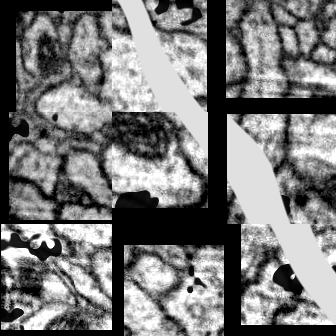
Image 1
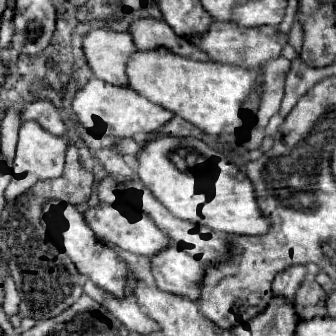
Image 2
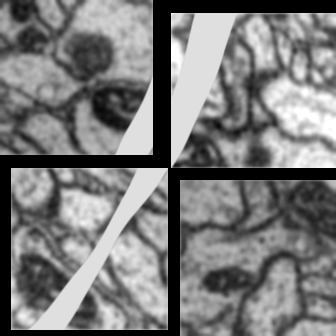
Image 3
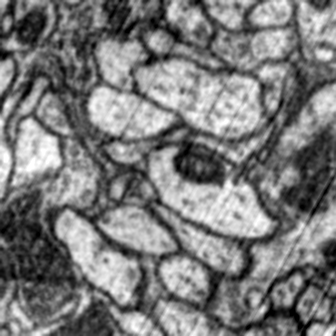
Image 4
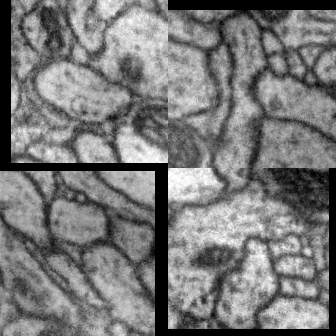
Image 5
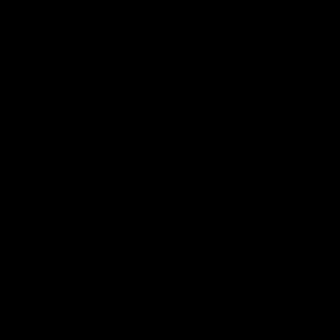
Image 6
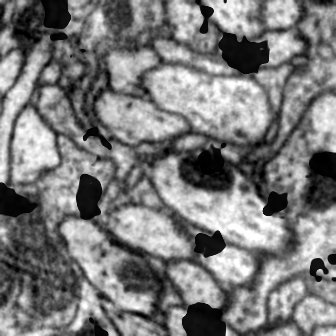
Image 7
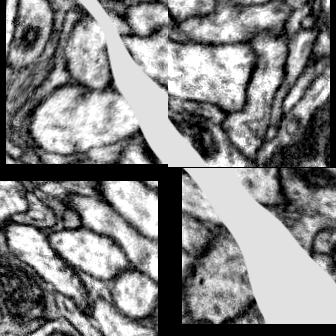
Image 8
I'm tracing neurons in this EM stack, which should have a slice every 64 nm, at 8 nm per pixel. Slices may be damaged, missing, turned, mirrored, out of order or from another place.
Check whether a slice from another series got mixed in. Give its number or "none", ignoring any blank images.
none

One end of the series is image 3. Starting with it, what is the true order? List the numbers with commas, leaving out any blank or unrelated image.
3, 5, 1, 8, 2, 4, 7

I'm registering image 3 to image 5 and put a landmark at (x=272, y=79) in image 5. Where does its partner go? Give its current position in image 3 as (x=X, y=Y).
(x=290, y=91)

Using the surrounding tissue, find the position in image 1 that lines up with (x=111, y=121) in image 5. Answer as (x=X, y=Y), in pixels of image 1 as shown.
(x=93, y=130)

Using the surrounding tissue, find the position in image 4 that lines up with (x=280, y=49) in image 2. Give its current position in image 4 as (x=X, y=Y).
(x=280, y=49)

